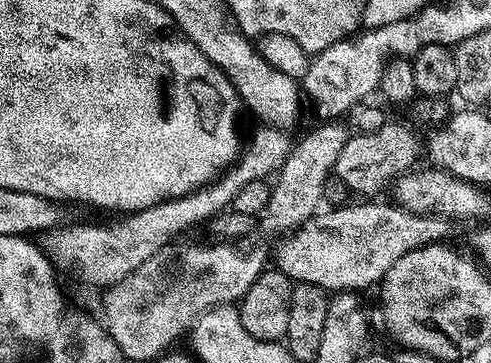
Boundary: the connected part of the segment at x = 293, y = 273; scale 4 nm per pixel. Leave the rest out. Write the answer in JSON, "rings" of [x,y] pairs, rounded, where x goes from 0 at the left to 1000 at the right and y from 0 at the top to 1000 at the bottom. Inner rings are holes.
{"rings":[[[737,551],[731,567],[697,567],[690,579],[658,576],[642,590],[597,636],[589,658],[593,667],[568,700],[564,691],[564,741],[576,744],[601,780],[644,782],[666,804],[739,804],[752,788],[768,791],[790,738],[798,738],[815,705],[831,705],[831,694],[847,683],[906,669],[923,658],[916,656],[923,645],[941,634],[943,614],[923,601],[902,601],[896,590],[841,590],[821,567],[792,567],[786,556],[770,554],[778,551]]]}

